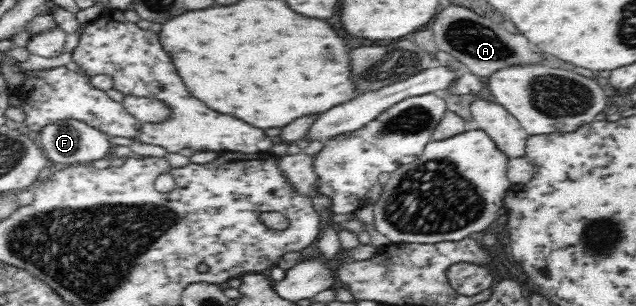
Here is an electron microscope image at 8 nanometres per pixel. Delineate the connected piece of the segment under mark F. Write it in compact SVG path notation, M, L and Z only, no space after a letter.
M67 119L44 126L39 132L39 142L43 154L51 161L53 167L69 166L73 164L88 164L93 160L108 158L114 148L109 143L111 136L105 132L81 121Z

